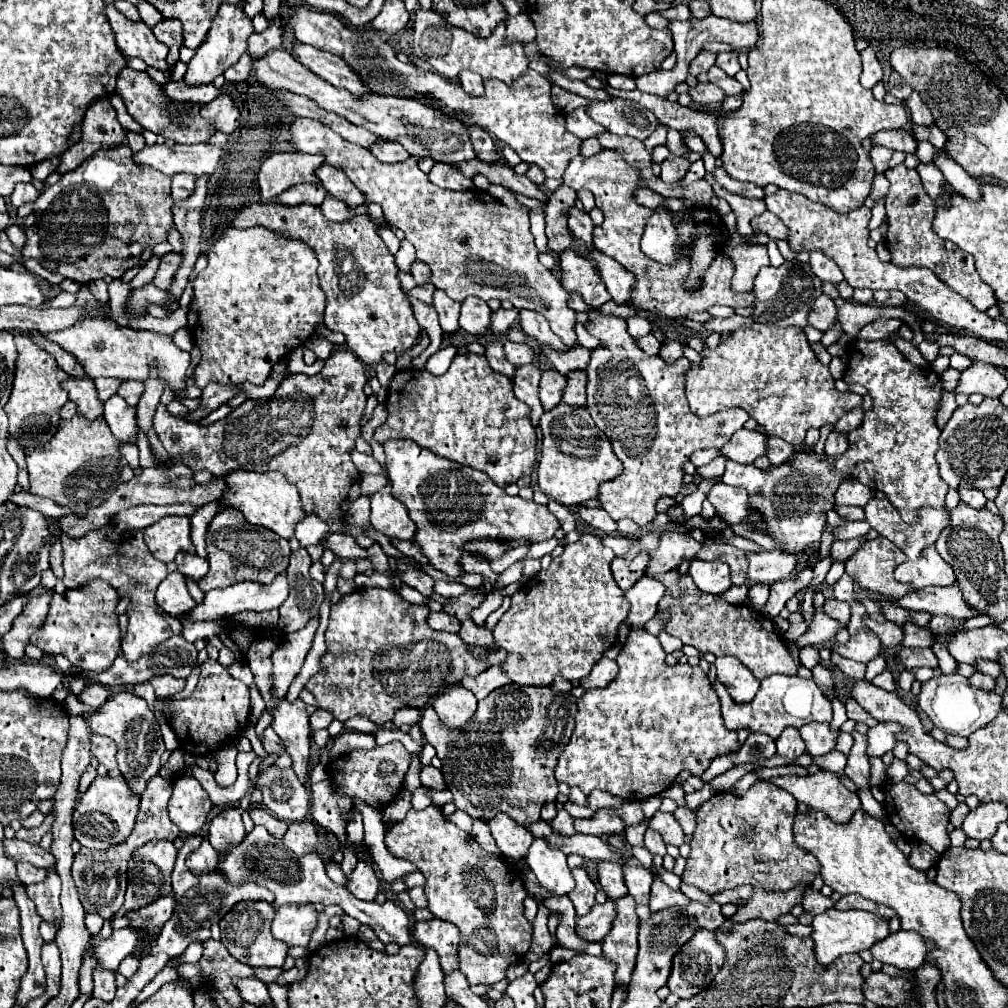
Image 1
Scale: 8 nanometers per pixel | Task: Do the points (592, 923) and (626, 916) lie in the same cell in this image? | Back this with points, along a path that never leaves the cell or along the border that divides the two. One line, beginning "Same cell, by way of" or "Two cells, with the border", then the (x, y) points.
Two cells, with the border (600, 943), (603, 941), (603, 938), (610, 932), (610, 929), (612, 928), (612, 921), (614, 920), (614, 917), (616, 917), (616, 904), (614, 901)

